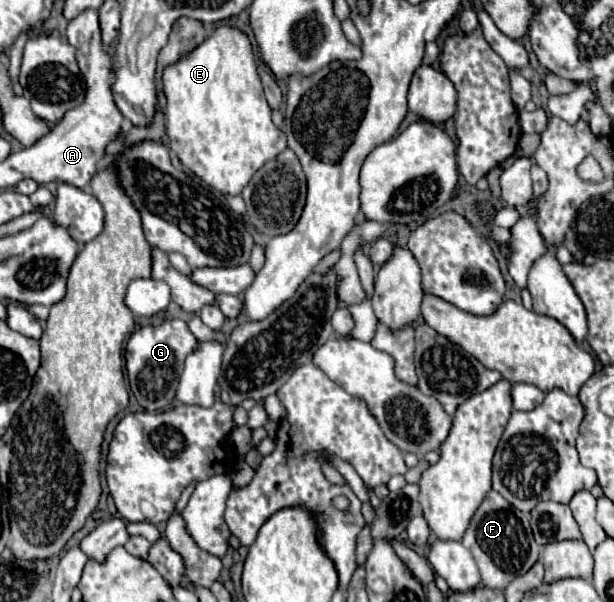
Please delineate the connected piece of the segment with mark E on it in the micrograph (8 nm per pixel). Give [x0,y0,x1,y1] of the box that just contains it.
[163,29,287,195]

